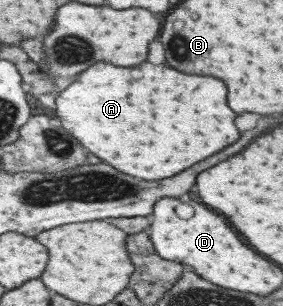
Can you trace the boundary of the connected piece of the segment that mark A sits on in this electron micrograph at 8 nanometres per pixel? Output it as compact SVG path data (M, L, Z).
M104 62L92 64L59 92L53 110L62 124L61 128L80 143L86 152L94 154L118 172L140 180L170 178L238 140L238 130L234 130L236 114L226 106L224 84L210 76L180 74L162 64L154 66L142 62L138 68L116 68Z

